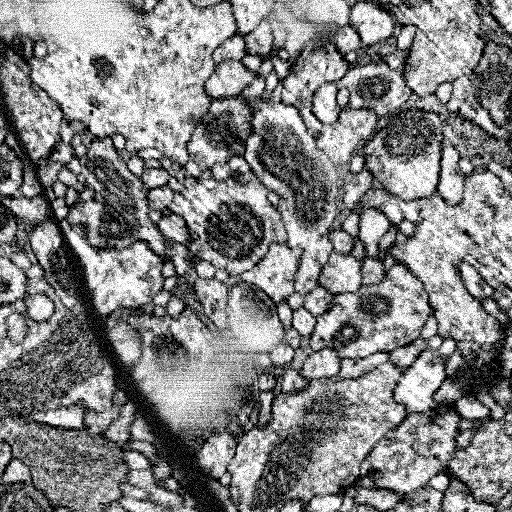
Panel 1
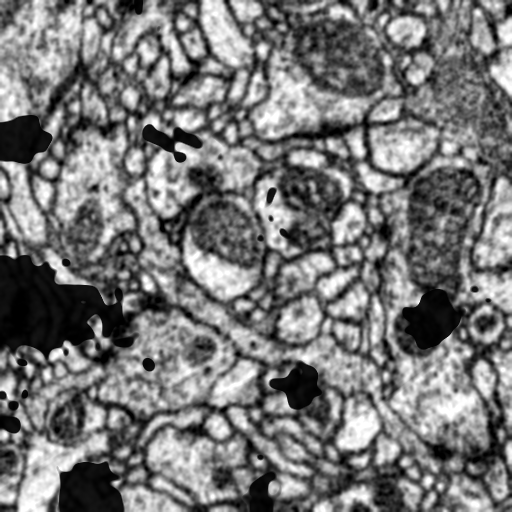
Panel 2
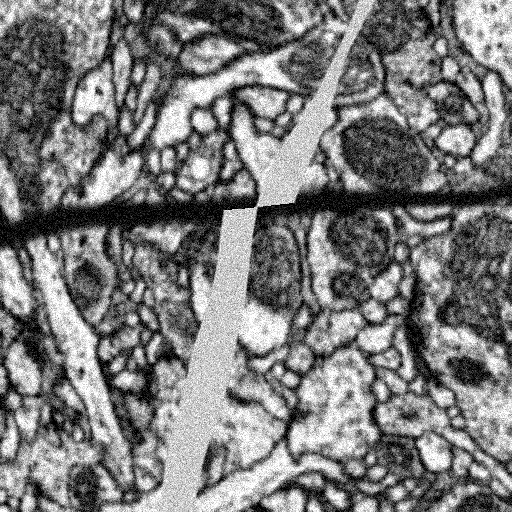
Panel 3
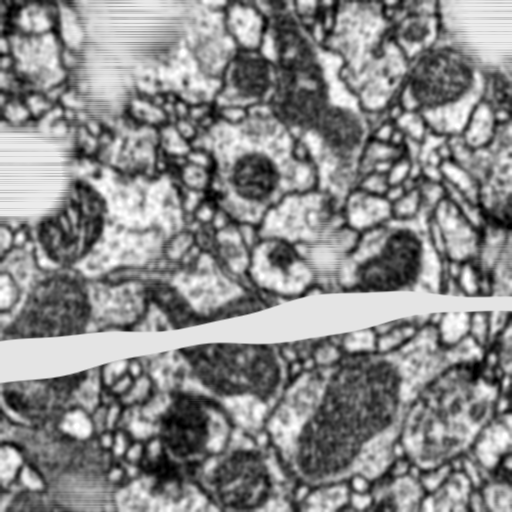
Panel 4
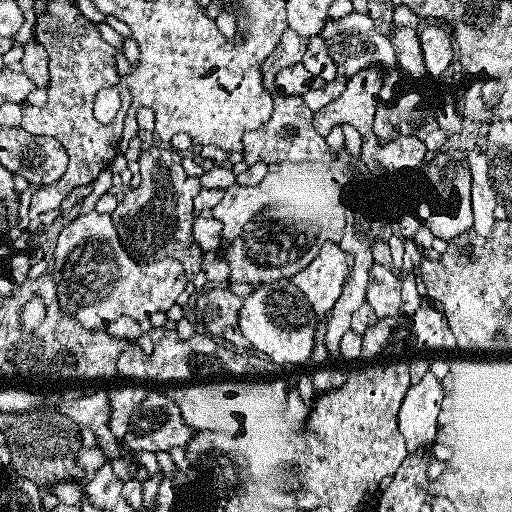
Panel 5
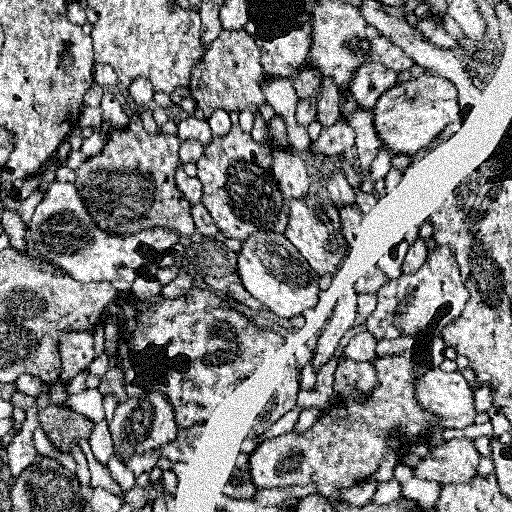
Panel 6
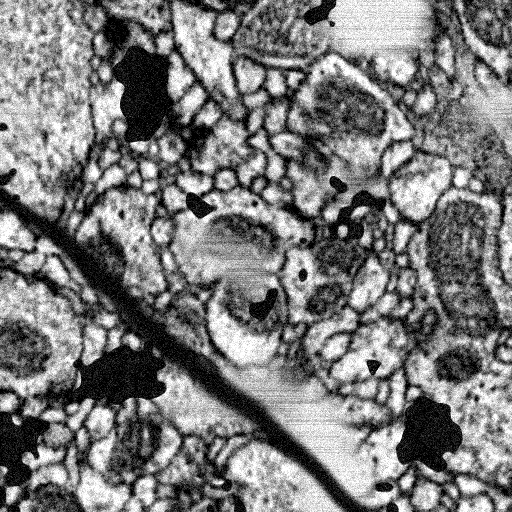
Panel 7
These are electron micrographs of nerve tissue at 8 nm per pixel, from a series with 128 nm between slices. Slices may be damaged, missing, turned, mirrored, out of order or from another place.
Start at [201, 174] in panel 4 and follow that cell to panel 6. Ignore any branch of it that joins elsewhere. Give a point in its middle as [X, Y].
[191, 186]

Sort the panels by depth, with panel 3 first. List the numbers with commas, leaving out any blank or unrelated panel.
3, 2, 7, 6, 5, 1, 4

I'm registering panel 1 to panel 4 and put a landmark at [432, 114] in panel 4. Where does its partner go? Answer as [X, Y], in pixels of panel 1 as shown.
[406, 172]

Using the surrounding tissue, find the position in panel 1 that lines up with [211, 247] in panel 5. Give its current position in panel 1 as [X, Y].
[171, 240]

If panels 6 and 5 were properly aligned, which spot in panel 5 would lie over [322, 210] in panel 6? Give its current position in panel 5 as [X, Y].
[348, 253]

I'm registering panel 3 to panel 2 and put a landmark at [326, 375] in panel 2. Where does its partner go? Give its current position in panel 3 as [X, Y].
[385, 419]

